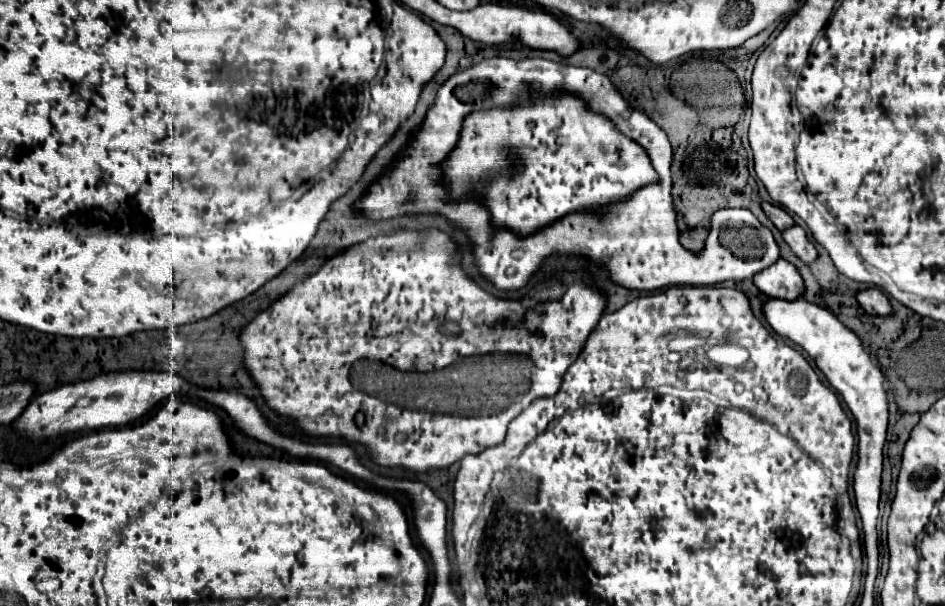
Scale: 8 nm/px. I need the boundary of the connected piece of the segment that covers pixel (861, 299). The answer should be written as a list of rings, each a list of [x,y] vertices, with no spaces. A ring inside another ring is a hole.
[[[878,289],[860,291],[860,293],[856,295],[856,299],[858,299],[858,303],[862,305],[862,309],[864,309],[866,313],[870,313],[870,315],[888,317],[888,315],[894,313],[894,309],[892,309],[888,297],[886,297],[882,291],[878,291]]]

